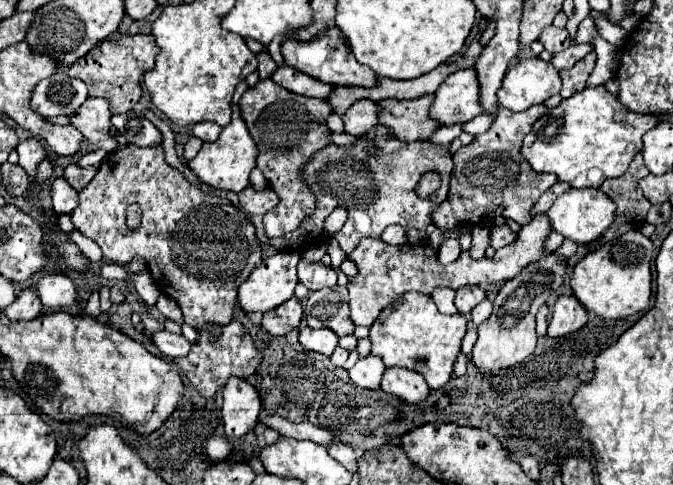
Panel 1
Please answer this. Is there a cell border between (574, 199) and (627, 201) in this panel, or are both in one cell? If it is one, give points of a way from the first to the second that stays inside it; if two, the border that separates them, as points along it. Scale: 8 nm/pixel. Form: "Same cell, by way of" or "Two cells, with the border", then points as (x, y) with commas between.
Two cells, with the border (592, 246), (597, 239), (603, 237), (616, 221), (616, 201), (611, 196), (608, 196), (608, 194), (604, 194), (599, 188)

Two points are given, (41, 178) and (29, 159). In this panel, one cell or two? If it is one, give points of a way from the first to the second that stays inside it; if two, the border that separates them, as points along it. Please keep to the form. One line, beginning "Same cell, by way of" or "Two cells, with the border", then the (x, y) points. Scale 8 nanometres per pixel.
Two cells, with the border (32, 182), (35, 178), (38, 166), (45, 159), (48, 158)

